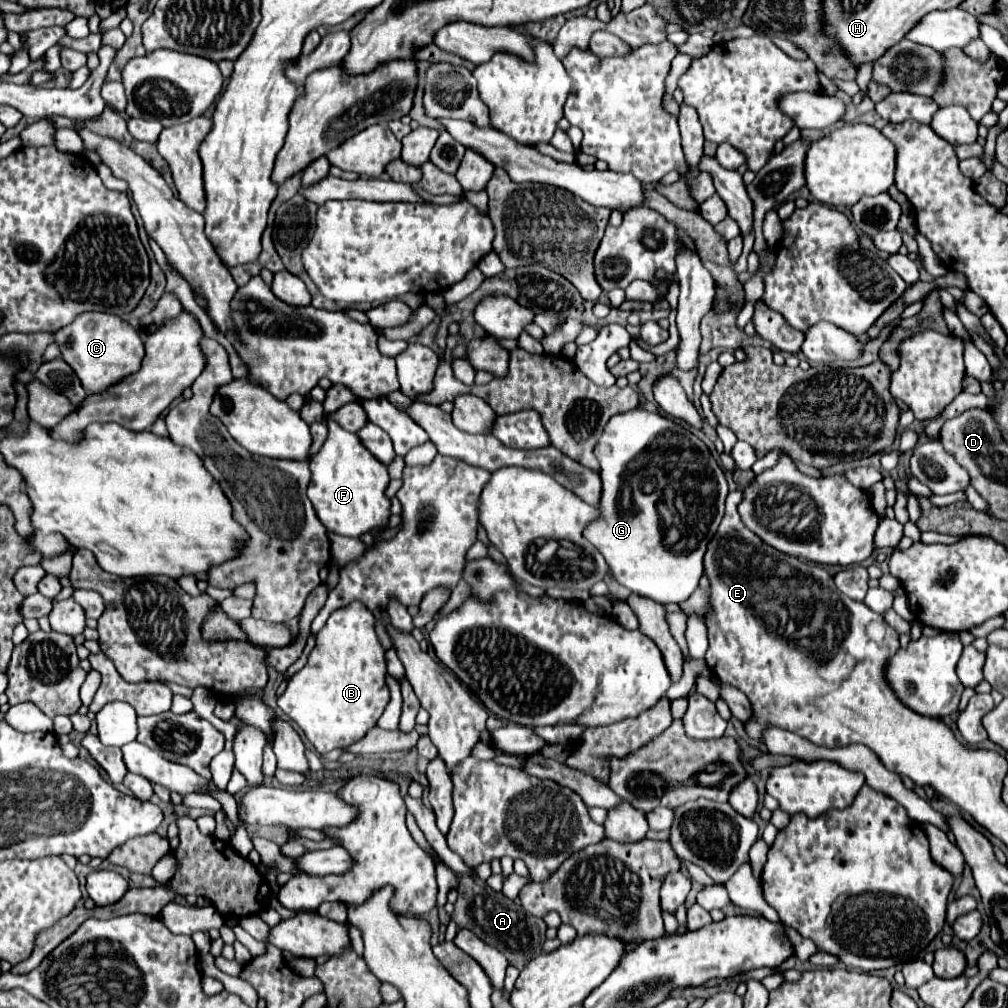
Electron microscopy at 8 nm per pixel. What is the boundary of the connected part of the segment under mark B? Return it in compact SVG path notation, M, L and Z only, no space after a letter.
M352 602L330 614L324 628L316 634L316 646L312 648L306 666L290 678L284 694L278 698L278 706L290 720L294 720L304 730L304 736L318 754L328 754L334 748L352 746L354 742L364 738L370 728L376 726L390 700L384 678L386 660L384 648L380 646L374 632L374 616L360 602Z

